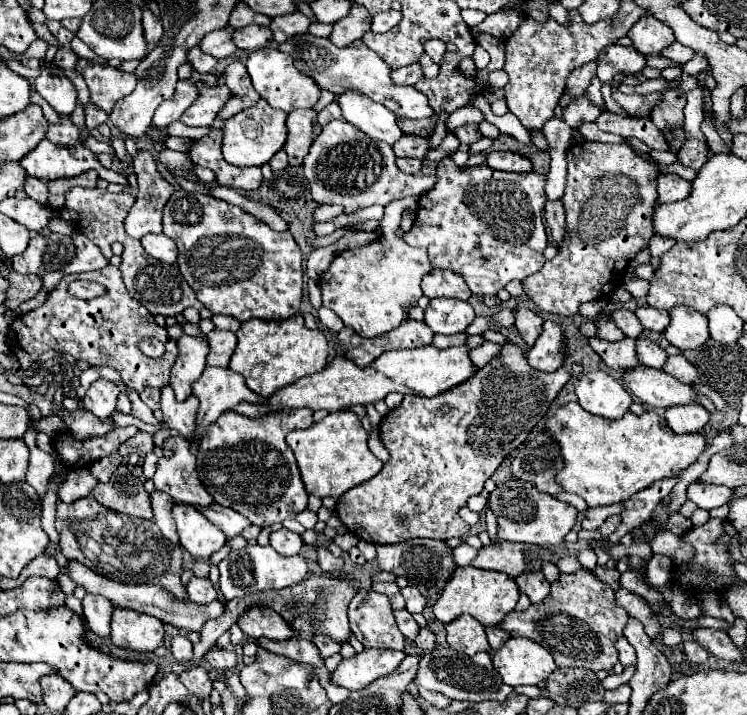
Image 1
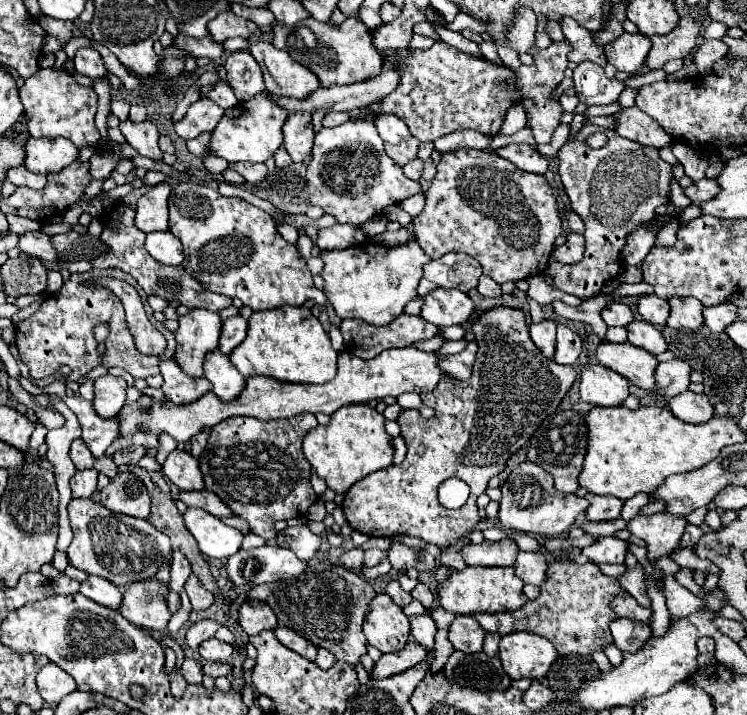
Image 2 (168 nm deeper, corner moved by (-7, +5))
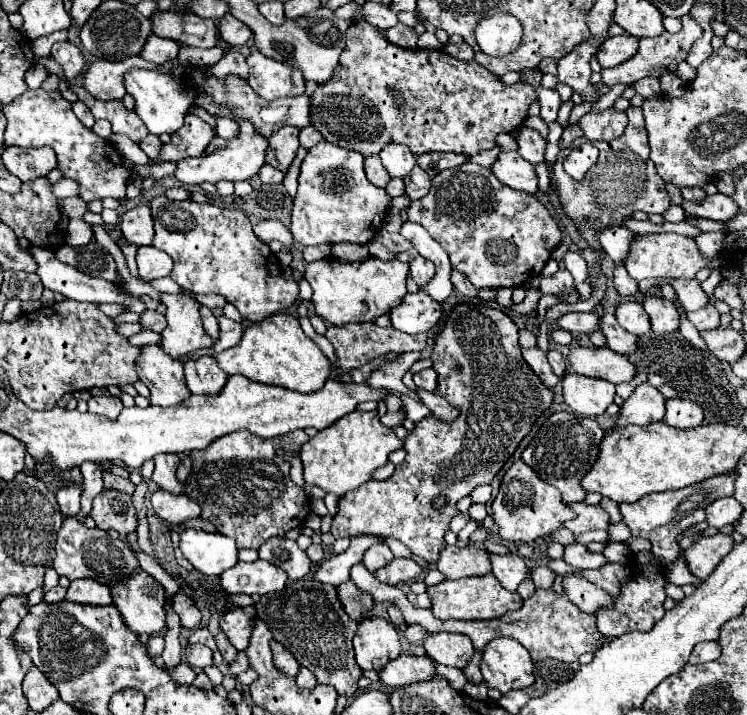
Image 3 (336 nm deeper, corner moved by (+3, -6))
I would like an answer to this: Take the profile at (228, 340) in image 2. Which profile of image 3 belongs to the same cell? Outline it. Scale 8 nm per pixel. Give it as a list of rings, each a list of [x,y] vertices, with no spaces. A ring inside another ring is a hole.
[[[220,317],[218,323],[220,323],[220,337],[212,345],[214,353],[222,353],[222,351],[238,345],[238,341],[240,341],[240,337],[244,333],[244,327],[240,323],[228,319],[228,317]]]

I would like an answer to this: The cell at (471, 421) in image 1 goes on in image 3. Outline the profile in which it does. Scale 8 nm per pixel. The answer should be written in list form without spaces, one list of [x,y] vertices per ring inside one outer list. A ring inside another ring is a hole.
[[[458,305],[448,317],[442,333],[436,337],[436,347],[432,353],[434,371],[438,373],[438,389],[436,393],[444,397],[452,407],[460,409],[460,415],[446,423],[436,415],[426,415],[422,421],[414,423],[414,429],[404,439],[406,459],[396,465],[396,471],[386,481],[368,481],[364,487],[356,491],[348,491],[348,495],[340,497],[338,513],[334,515],[334,523],[330,533],[340,537],[356,537],[356,535],[376,535],[376,537],[394,537],[402,541],[414,555],[426,559],[428,563],[436,563],[440,551],[444,549],[444,533],[450,529],[450,519],[458,515],[456,503],[462,497],[468,497],[474,487],[490,483],[502,465],[512,457],[520,441],[530,433],[534,421],[550,409],[554,401],[554,391],[540,383],[540,377],[524,363],[518,343],[518,327],[516,323],[502,313],[500,309],[482,307],[482,305]],[[436,495],[446,495],[448,505],[442,511],[432,509],[432,499]]]

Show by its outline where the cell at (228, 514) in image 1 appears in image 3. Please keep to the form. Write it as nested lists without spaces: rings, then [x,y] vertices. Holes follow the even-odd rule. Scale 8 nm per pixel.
[[[160,489],[160,491],[152,493],[150,501],[152,501],[152,509],[158,513],[158,517],[162,517],[164,521],[168,521],[172,525],[182,525],[190,519],[200,517],[200,505],[196,505],[186,495],[172,495],[172,493]]]

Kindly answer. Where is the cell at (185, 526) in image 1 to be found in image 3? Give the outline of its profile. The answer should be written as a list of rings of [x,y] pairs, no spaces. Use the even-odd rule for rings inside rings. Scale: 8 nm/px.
[[[188,527],[180,533],[180,549],[194,569],[208,577],[218,577],[238,563],[236,543],[220,533]]]

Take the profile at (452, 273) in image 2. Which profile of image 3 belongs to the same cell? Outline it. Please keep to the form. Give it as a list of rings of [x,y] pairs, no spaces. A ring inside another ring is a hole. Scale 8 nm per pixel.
[[[408,249],[408,251],[398,253],[398,259],[410,263],[410,277],[416,281],[416,285],[420,289],[424,289],[430,283],[432,275],[436,275],[434,263],[428,263],[416,249]]]

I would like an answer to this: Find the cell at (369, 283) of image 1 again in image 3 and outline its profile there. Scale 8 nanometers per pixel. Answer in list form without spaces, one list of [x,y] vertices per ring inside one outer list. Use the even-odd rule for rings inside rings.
[[[334,257],[320,259],[306,265],[304,279],[314,289],[314,309],[316,315],[328,321],[330,325],[346,325],[346,323],[366,323],[374,321],[380,315],[386,315],[404,299],[406,295],[406,279],[410,275],[410,265],[398,259],[382,261],[376,257],[368,257],[364,261],[344,263]]]

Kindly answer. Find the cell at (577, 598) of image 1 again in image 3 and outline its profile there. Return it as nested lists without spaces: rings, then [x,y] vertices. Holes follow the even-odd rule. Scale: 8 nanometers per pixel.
[[[362,563],[354,565],[350,571],[350,579],[354,585],[362,591],[372,595],[374,601],[388,601],[396,603],[406,619],[408,625],[422,625],[426,631],[436,633],[436,631],[448,631],[448,633],[462,633],[468,635],[476,647],[476,651],[482,651],[492,639],[496,637],[512,637],[520,641],[528,651],[534,661],[544,661],[544,659],[560,659],[564,663],[578,661],[580,655],[588,651],[598,651],[604,643],[604,637],[596,629],[596,617],[580,611],[564,593],[556,593],[554,589],[536,589],[532,597],[524,601],[524,607],[518,611],[510,611],[498,619],[490,621],[440,621],[432,615],[430,609],[416,609],[408,597],[398,589],[388,583],[380,583]]]

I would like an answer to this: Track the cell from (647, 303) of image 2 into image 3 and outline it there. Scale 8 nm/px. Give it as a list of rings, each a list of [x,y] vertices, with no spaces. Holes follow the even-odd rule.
[[[628,301],[628,303],[620,303],[618,309],[616,309],[616,319],[618,323],[634,333],[634,335],[646,335],[650,333],[650,319],[648,319],[648,313],[644,311],[644,307],[636,301]]]

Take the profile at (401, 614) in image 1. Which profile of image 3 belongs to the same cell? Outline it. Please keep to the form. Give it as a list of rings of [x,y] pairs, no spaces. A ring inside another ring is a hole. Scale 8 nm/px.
[[[408,625],[408,629],[404,631],[404,635],[406,635],[406,639],[410,643],[420,643],[426,637],[426,629],[422,629],[420,625]]]

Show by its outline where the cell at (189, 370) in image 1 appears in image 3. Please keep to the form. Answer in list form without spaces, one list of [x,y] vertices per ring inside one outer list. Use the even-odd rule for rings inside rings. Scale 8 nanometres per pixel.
[[[190,293],[184,295],[162,295],[162,303],[168,307],[166,319],[168,325],[162,331],[160,347],[172,355],[174,359],[184,359],[192,353],[198,353],[206,347],[212,347],[212,339],[208,339],[200,313],[198,303],[190,297]]]

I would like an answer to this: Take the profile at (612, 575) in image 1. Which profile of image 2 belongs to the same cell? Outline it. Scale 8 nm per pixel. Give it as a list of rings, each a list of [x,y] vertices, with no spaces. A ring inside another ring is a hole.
[[[616,536],[598,538],[590,546],[582,548],[582,554],[586,554],[592,562],[608,562],[608,564],[624,564],[626,552],[628,544]]]

